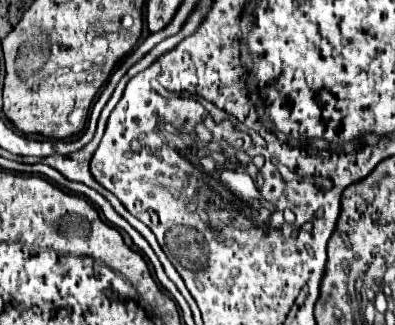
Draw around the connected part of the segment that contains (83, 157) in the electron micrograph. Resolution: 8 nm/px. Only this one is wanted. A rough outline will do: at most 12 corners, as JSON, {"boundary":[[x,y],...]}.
{"boundary":[[96,133],[84,149],[70,155],[16,159],[24,163],[44,161],[70,181],[94,187],[88,171],[100,135]]}

